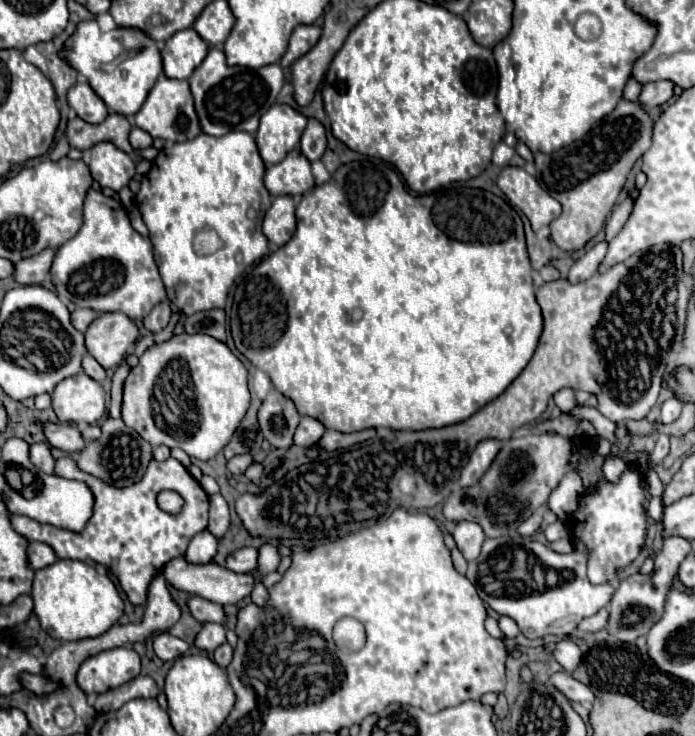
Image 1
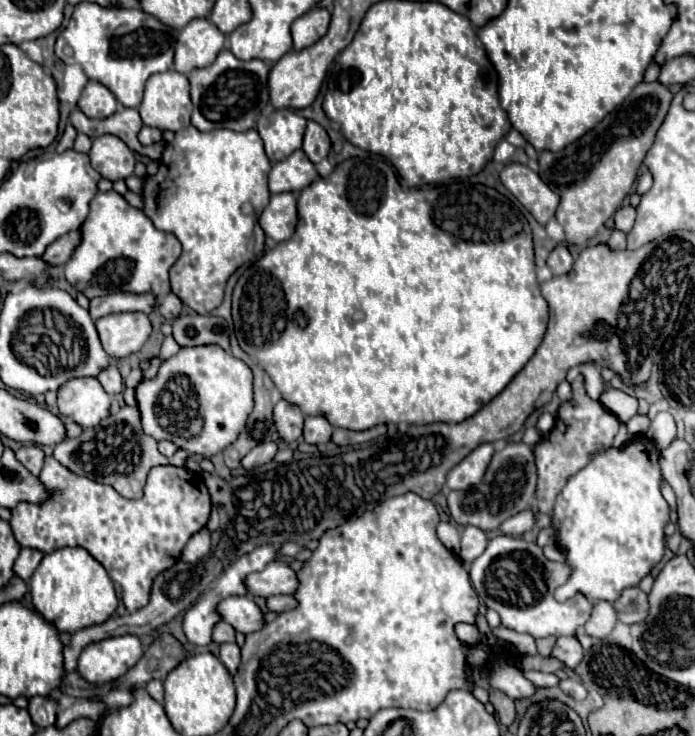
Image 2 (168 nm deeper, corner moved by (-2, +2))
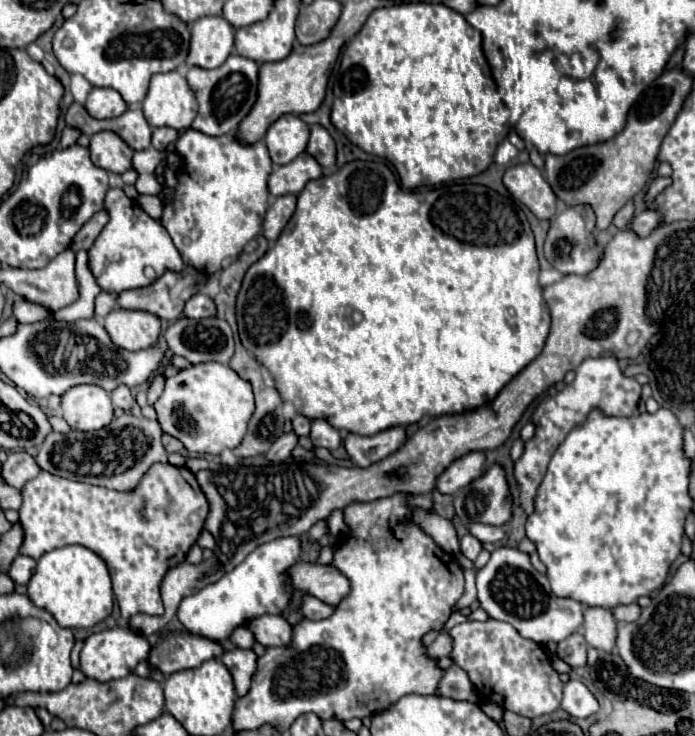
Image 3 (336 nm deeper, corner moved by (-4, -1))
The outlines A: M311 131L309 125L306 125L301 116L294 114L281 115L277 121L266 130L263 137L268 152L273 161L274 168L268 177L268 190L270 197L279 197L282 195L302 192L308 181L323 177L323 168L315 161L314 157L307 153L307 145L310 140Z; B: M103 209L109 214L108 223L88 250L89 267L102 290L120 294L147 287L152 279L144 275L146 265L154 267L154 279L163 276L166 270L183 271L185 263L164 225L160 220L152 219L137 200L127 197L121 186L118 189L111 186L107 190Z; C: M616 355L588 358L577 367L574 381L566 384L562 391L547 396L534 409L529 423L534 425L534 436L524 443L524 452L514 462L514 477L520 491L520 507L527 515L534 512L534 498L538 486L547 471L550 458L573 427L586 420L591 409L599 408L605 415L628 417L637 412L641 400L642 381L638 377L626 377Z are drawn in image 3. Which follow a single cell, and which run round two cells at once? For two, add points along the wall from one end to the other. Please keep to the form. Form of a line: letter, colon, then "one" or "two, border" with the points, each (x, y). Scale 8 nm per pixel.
A: two, border (306, 152), (298, 154), (285, 164), (274, 166)
B: one
C: one

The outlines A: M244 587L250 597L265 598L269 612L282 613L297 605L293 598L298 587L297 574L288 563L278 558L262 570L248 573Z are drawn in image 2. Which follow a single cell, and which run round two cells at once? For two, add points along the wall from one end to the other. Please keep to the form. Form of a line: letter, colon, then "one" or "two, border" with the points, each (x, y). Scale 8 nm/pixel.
A: two, border (292, 595), (275, 594), (265, 598)

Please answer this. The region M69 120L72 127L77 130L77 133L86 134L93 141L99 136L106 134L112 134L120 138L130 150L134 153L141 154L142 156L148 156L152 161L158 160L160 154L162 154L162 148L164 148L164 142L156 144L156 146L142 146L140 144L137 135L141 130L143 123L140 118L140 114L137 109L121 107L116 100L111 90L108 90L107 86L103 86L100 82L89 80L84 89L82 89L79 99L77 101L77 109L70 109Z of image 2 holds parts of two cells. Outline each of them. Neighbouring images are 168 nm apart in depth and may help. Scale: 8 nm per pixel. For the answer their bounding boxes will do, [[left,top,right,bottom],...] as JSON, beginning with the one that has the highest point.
[[77,80,119,119],[69,107,164,161]]

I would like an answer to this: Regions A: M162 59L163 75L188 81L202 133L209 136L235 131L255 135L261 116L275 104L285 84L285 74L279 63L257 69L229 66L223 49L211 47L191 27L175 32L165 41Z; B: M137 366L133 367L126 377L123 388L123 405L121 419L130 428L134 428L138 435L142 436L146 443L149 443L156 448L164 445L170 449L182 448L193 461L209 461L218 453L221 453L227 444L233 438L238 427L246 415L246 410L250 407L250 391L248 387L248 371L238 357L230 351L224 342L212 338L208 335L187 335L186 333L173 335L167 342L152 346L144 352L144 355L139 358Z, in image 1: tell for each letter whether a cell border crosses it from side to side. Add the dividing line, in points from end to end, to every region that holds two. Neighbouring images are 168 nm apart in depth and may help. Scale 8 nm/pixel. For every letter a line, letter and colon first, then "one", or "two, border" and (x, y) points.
A: two, border (211, 47), (200, 63), (187, 79)
B: one

